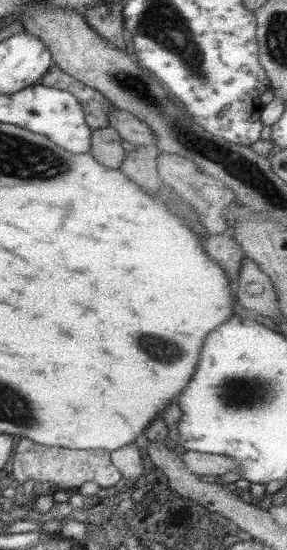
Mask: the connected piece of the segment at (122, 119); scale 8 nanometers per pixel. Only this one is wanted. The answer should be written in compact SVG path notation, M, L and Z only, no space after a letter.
M115 108L112 112L109 113L109 126L119 134L120 139L134 145L154 145L154 137L145 123L123 110Z

